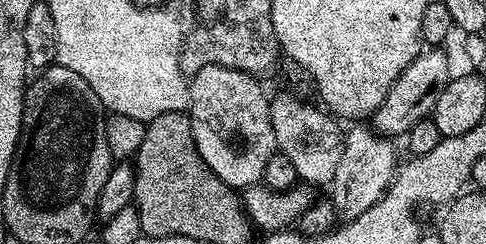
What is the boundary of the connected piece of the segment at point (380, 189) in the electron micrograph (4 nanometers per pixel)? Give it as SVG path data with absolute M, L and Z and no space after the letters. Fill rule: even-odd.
M364 124L351 128L343 137L339 165L330 185L332 192L328 194L337 219L343 223L355 220L371 209L393 183L398 168L395 143L389 137L378 135Z

